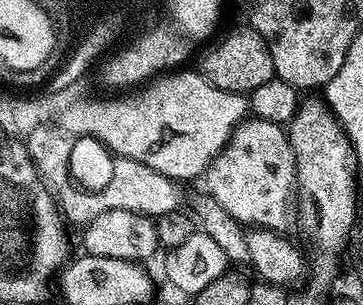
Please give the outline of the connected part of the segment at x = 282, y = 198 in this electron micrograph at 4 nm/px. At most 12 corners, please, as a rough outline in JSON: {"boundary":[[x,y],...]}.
{"boundary":[[248,118],[206,169],[208,198],[287,232],[297,166],[286,128]]}

